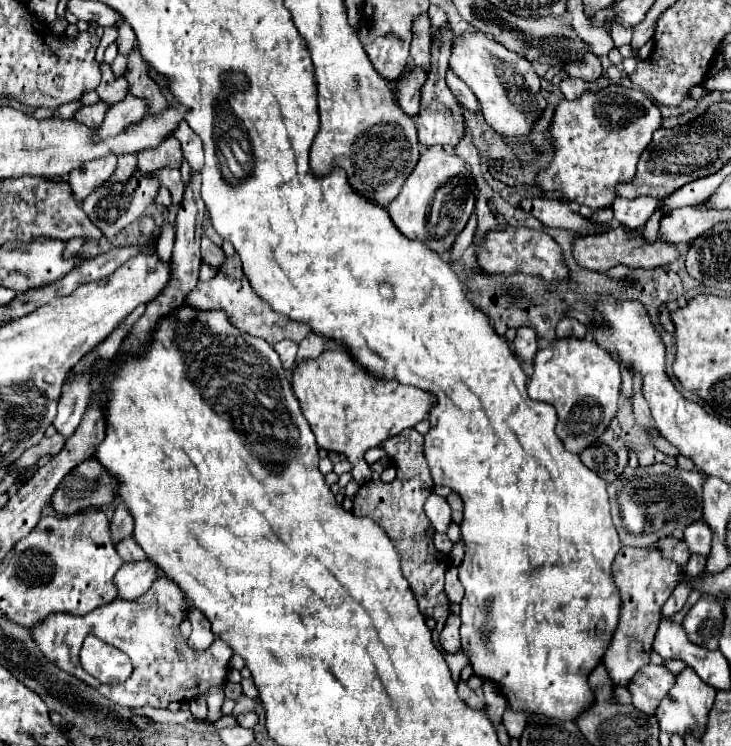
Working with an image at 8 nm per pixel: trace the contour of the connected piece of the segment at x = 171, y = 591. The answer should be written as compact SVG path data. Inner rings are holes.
M162 577L150 587L150 591L146 591L146 595L142 595L142 599L114 599L112 603L102 605L88 615L54 613L48 615L42 623L32 625L28 631L50 663L82 679L86 685L94 687L106 699L124 707L168 707L170 701L190 701L198 695L204 695L210 687L226 681L232 657L230 647L220 639L216 639L206 651L194 651L186 645L186 641L178 633L178 623L182 619L182 603L190 601L178 589L176 583ZM86 633L92 633L104 643L118 647L132 659L134 673L124 683L104 685L96 679L88 681L90 677L86 675L78 659Z

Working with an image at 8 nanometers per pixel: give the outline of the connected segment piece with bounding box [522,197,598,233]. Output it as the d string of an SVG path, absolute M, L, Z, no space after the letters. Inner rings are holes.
M544 197L524 199L522 209L532 213L546 227L560 227L560 229L598 233L598 225L594 221L584 219L580 213L574 213L566 203L560 203L558 199L544 199Z

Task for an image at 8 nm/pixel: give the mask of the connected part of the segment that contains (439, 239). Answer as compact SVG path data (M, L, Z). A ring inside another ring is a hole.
M426 147L422 149L414 171L402 185L398 197L390 203L388 211L394 225L402 233L406 233L410 239L430 243L434 251L444 255L452 249L454 239L464 229L468 217L474 211L476 203L474 191L476 191L474 177L462 157L444 147Z

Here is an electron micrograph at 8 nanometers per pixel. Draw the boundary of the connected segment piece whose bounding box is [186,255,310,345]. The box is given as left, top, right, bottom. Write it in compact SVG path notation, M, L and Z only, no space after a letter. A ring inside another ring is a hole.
M238 255L228 257L212 281L198 283L194 287L194 291L188 295L186 303L190 303L192 307L206 307L208 311L210 309L224 309L230 315L230 323L234 323L240 331L246 331L254 337L262 337L270 345L276 345L278 341L284 341L284 339L292 339L292 341L300 343L310 333L310 331L306 331L306 327L298 327L298 323L294 323L288 315L274 313L270 307L266 307L266 303L258 301L258 295L248 285L246 275L242 271L242 265L238 263Z

